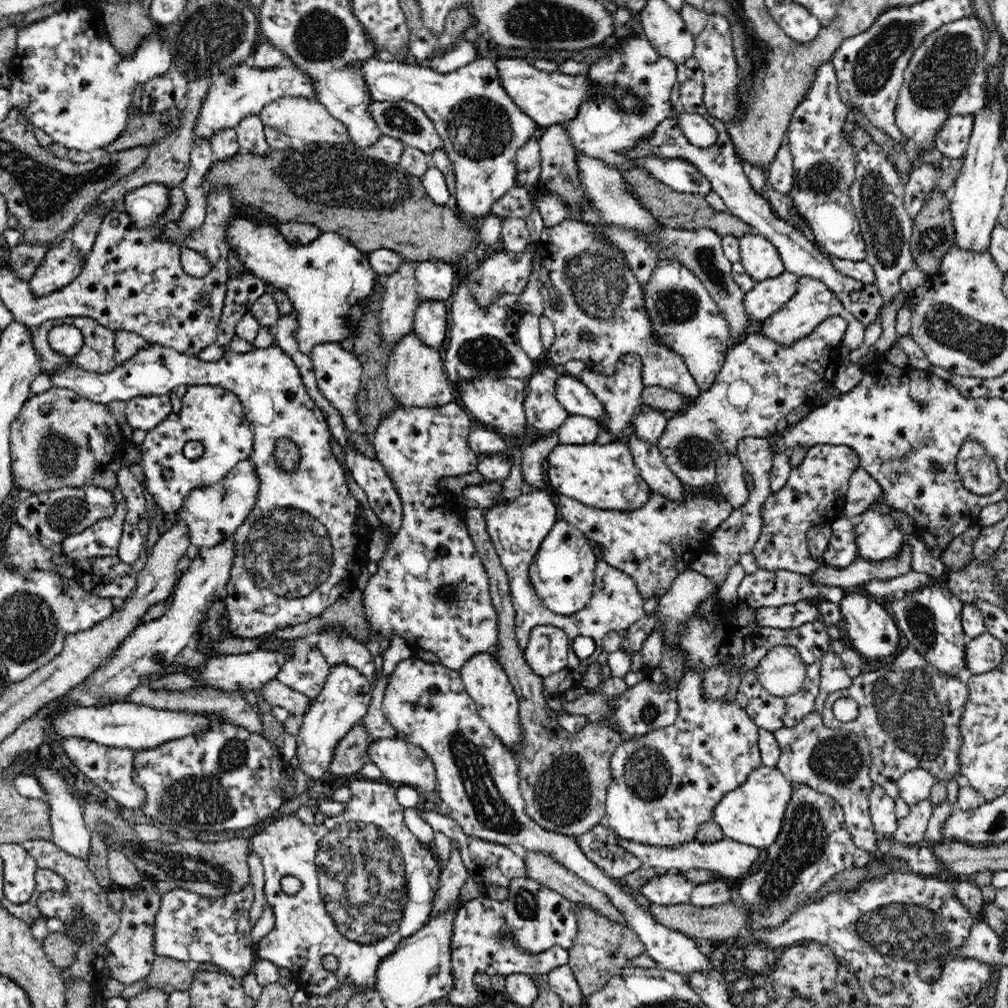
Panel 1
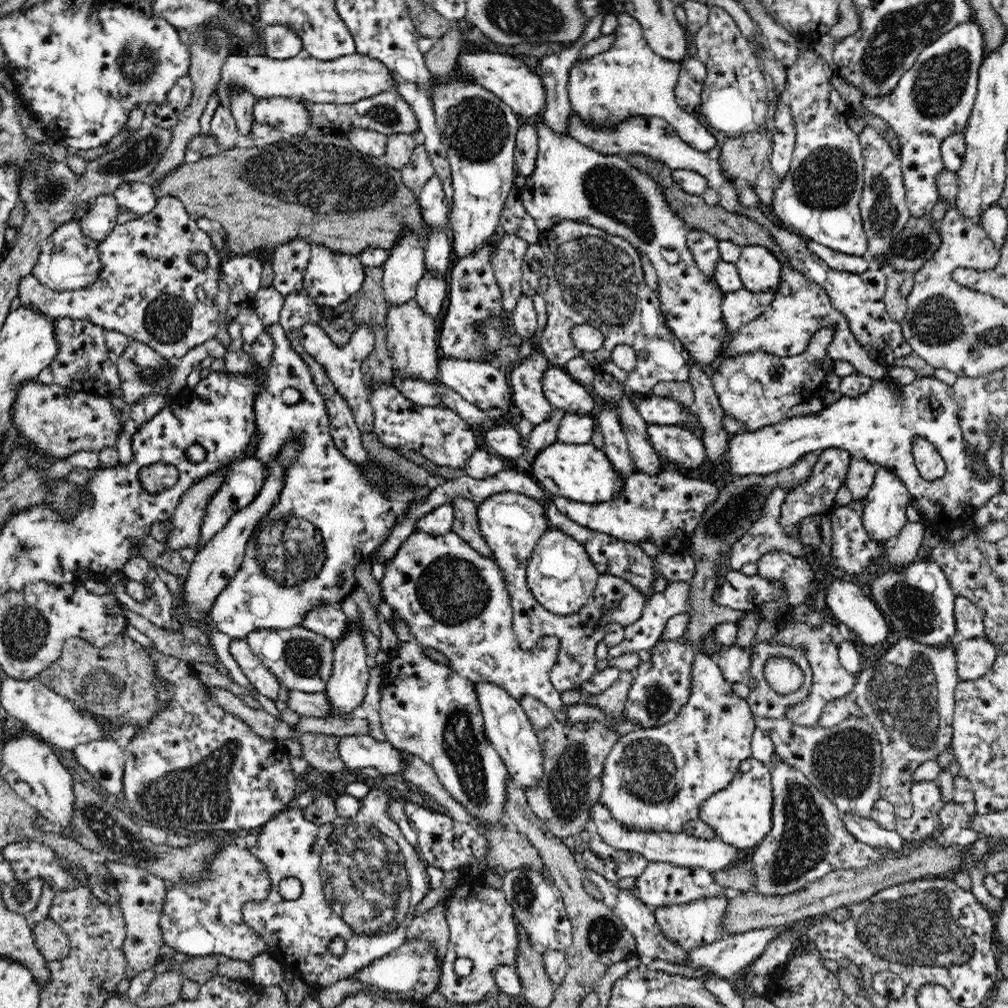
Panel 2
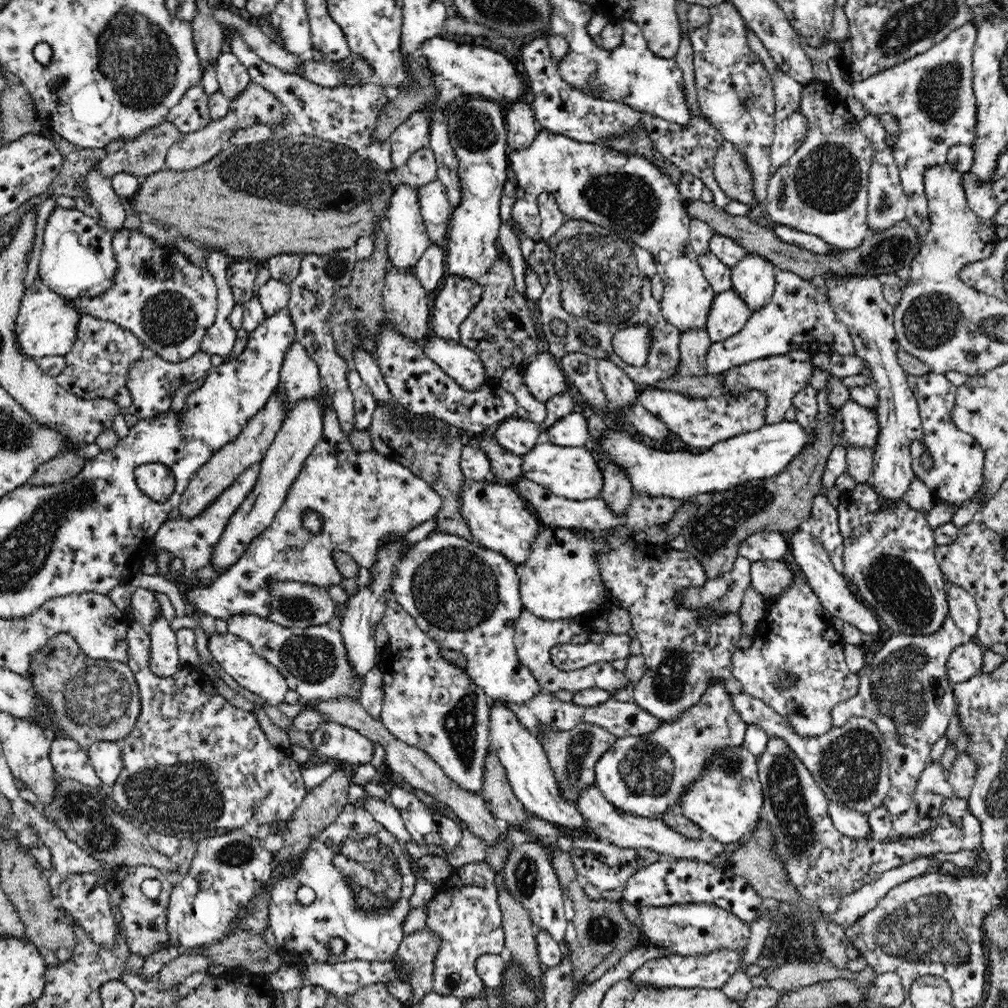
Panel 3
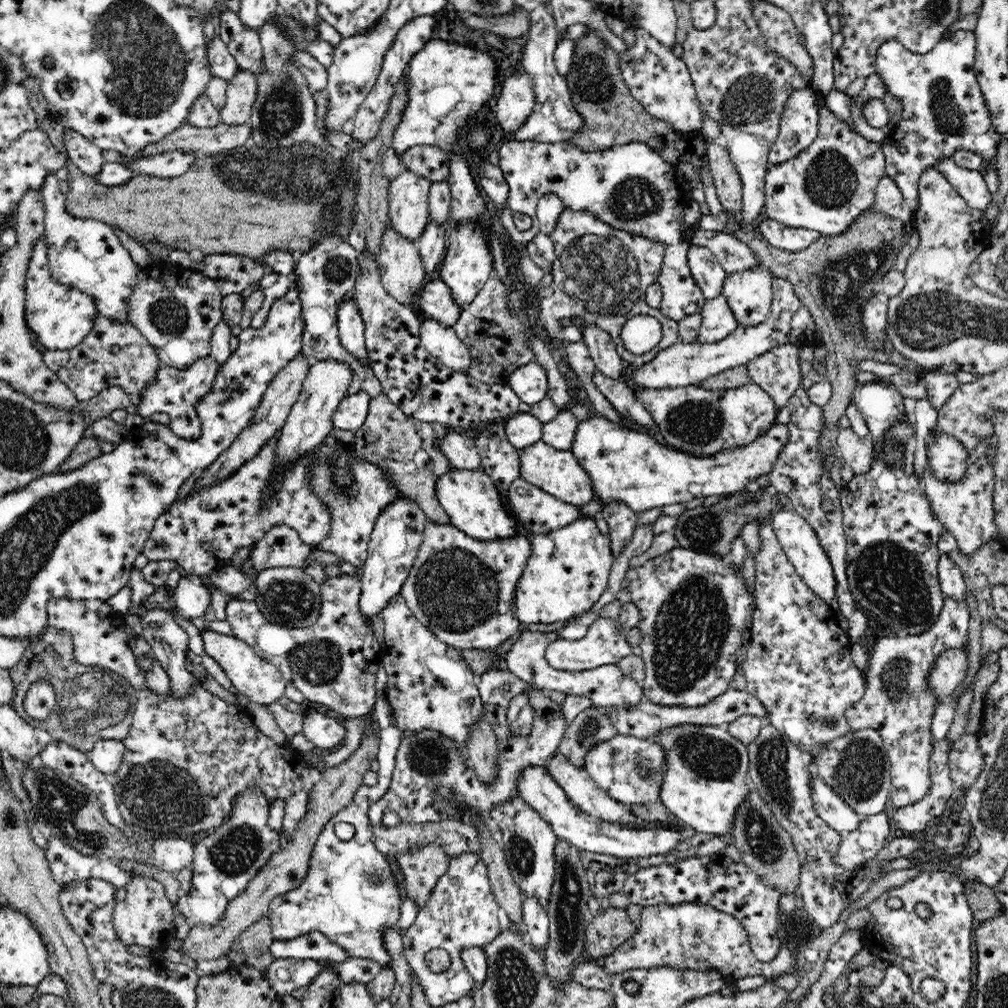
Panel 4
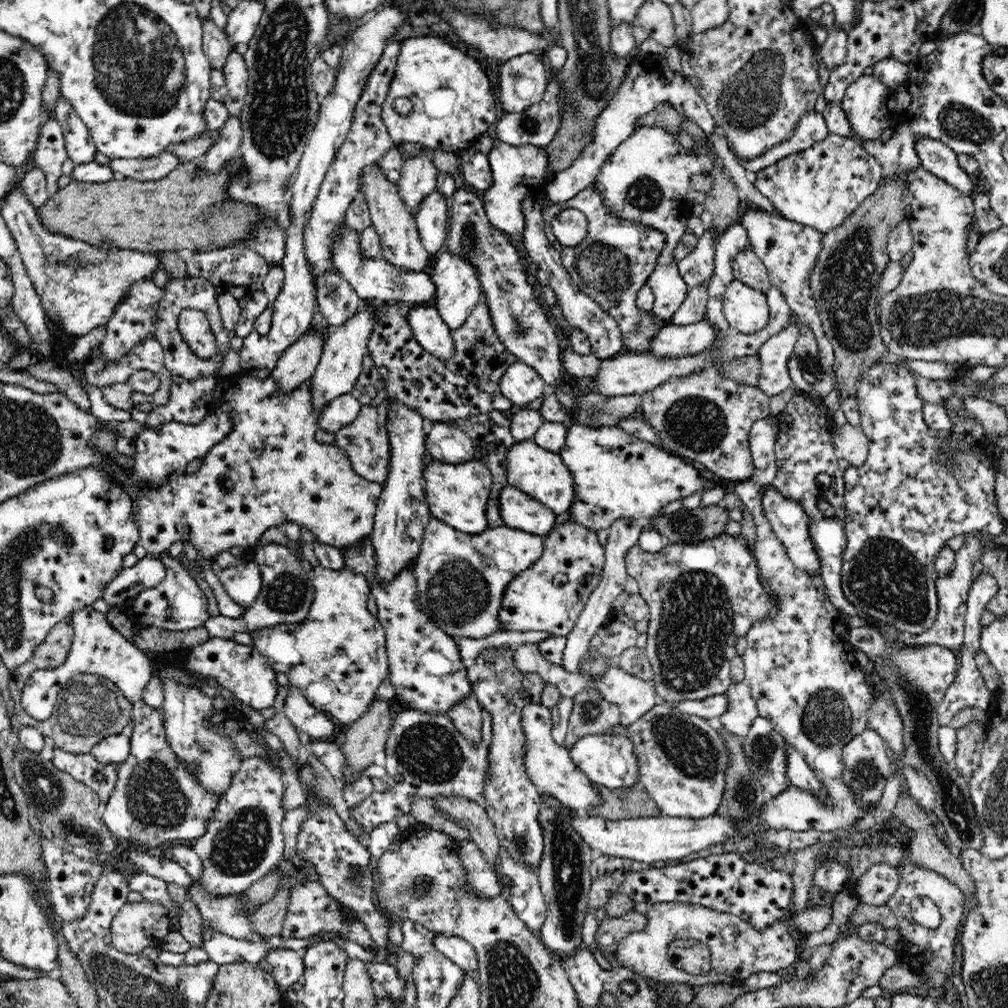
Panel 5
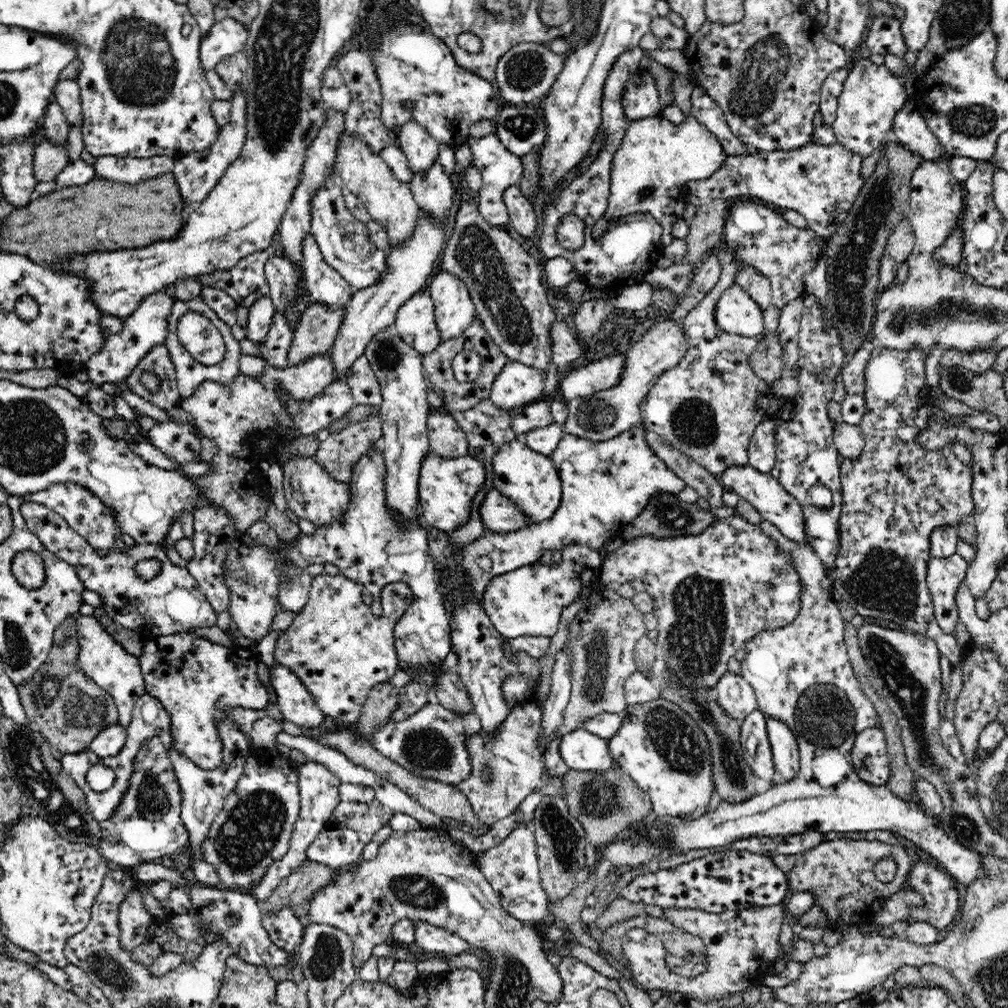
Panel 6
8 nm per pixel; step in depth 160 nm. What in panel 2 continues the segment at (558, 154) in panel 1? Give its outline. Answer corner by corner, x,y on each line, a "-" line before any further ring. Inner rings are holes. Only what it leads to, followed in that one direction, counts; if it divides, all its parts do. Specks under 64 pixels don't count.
601,9
601,11
596,14
597,16
588,23
582,36
571,42
572,45
567,44
567,48
564,48
564,50
558,52
558,54
544,56
542,62
540,62
539,77
542,79
546,91
545,109
541,114
541,117
544,119
544,123
552,128
552,131
555,134
564,134
565,136
568,136
568,126
570,126
568,125
568,120
570,120
569,114
572,112
568,92
569,73
572,66
577,62
577,58
580,55
583,46
587,42
599,38
602,35
601,27
606,14
606,9

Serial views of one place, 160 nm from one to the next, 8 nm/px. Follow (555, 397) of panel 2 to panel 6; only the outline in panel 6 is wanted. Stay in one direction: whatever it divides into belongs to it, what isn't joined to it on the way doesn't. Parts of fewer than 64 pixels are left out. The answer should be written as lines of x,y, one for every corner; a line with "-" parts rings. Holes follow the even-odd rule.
509,360
496,375
489,399
507,411
521,408
544,398
544,382
542,370

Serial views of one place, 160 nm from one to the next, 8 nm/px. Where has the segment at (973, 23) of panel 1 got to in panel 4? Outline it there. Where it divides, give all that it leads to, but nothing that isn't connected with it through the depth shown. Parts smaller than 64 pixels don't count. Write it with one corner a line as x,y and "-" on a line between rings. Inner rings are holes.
968,30
947,32
927,54
910,53
896,39
883,43
875,58
875,72
882,77
886,85
886,94
890,93
896,99
900,99
902,116
901,122
888,138
879,142
879,145
885,156
885,174
898,185
904,195
905,203
910,207
911,219
905,222
905,230
912,233
915,230
913,216
919,201
919,175
923,170
934,166
940,159
952,157
958,150
975,152
984,160
994,162
1002,136
992,125
992,116
988,112
984,93
976,78
974,66
977,47
973,32

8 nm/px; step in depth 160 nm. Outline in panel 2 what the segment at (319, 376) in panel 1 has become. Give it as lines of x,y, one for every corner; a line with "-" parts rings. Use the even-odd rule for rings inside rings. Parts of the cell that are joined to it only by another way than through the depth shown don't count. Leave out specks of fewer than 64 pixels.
360,323
349,338
348,344
339,347
332,342
332,339
320,328
320,325
305,324
300,328
299,339
300,345
324,367
326,375
334,387
338,389
338,393
348,401
360,432
372,432
374,430
374,413
371,407
371,397
364,384
363,372
361,371
362,361
374,350
375,340
372,329
366,323

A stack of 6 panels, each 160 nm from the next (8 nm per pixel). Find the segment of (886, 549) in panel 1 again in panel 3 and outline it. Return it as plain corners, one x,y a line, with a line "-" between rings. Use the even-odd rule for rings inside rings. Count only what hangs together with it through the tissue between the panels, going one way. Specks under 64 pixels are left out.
831,276
821,278
820,285
826,290
827,296
836,316
849,330
855,354
867,362
871,370
874,385
877,390
877,419
879,435
873,448
873,488
883,499
885,508
894,508
898,502
906,498
913,472
910,444
918,441
918,436
924,436
918,403
906,381
906,373
900,366
897,352
900,349
895,337
893,307
884,299
883,284
876,276

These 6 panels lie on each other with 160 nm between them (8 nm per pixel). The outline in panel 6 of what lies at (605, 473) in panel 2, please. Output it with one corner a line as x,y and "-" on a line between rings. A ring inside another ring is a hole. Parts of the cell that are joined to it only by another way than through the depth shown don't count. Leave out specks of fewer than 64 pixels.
520,438
500,447
493,458
491,475
494,489
510,499
529,518
530,526
537,526
539,522
552,518
556,510
559,510
562,502
562,481
551,457
530,450

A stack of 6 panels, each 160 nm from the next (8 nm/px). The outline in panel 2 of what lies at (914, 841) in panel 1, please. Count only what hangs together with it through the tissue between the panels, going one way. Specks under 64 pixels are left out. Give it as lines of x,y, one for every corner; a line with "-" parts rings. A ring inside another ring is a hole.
920,781
915,782
911,786
911,801
913,813
910,818
897,821
895,831
903,838
903,840
926,840
938,832
939,819
938,811
945,805
942,801
940,786
938,781

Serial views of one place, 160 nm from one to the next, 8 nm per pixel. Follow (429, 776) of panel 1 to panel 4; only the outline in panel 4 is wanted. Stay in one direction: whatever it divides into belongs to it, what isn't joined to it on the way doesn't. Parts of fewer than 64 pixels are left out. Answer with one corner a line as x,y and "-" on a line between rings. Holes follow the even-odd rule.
306,706
303,710
303,735
321,749
336,751
346,736
346,727
330,715
314,712

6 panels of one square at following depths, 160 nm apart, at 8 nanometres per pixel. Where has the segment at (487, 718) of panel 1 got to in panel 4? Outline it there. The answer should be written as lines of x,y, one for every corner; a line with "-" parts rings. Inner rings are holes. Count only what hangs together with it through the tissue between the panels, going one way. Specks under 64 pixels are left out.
528,766
516,778
515,792
530,805
544,821
550,824
558,839
578,847
580,850
598,854
610,854
616,858
648,858
656,854
668,854
685,837
682,830
664,823
648,822
645,827
628,827
593,817
576,808
563,788
550,776
544,766

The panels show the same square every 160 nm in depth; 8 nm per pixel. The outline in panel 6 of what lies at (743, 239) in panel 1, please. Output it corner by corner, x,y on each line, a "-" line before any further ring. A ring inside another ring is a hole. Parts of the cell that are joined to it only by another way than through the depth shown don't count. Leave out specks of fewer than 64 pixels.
738,283
724,290
715,306
715,323
739,338
760,337
764,331
763,318
760,306

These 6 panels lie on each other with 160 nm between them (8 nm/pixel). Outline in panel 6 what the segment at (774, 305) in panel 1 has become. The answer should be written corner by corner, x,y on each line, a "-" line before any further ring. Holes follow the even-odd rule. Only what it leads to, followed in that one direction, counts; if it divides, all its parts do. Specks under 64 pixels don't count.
671,320
654,323
650,326
648,331
643,334
642,339
635,342
632,347
626,351
625,367
621,374
620,382
616,386
566,402
569,412
567,419
561,425
563,432
598,442
616,438
616,435
622,434
622,432
626,432
636,425
640,425
642,423
641,405
644,403
649,390
656,384
658,377
662,373
675,367
676,364
682,360
688,348
687,340
688,338
684,336
684,331
681,329
681,323
676,323

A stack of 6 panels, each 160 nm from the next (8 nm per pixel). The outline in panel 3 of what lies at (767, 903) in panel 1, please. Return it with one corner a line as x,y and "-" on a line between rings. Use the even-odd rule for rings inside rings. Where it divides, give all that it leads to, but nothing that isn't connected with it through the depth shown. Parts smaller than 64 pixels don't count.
769,737
766,750
757,756
757,767
764,795
760,817
770,824
772,836
776,839
774,849
784,861
790,884
825,914
834,914
842,898
854,894
864,884
878,880
887,870
908,864
918,857
930,857
938,852
950,854
981,846
981,824
977,818
972,820
970,815
966,816
962,828
952,824
948,818
940,818
946,822
940,822
921,836
891,837
884,842
853,839
836,830
824,791
784,739

